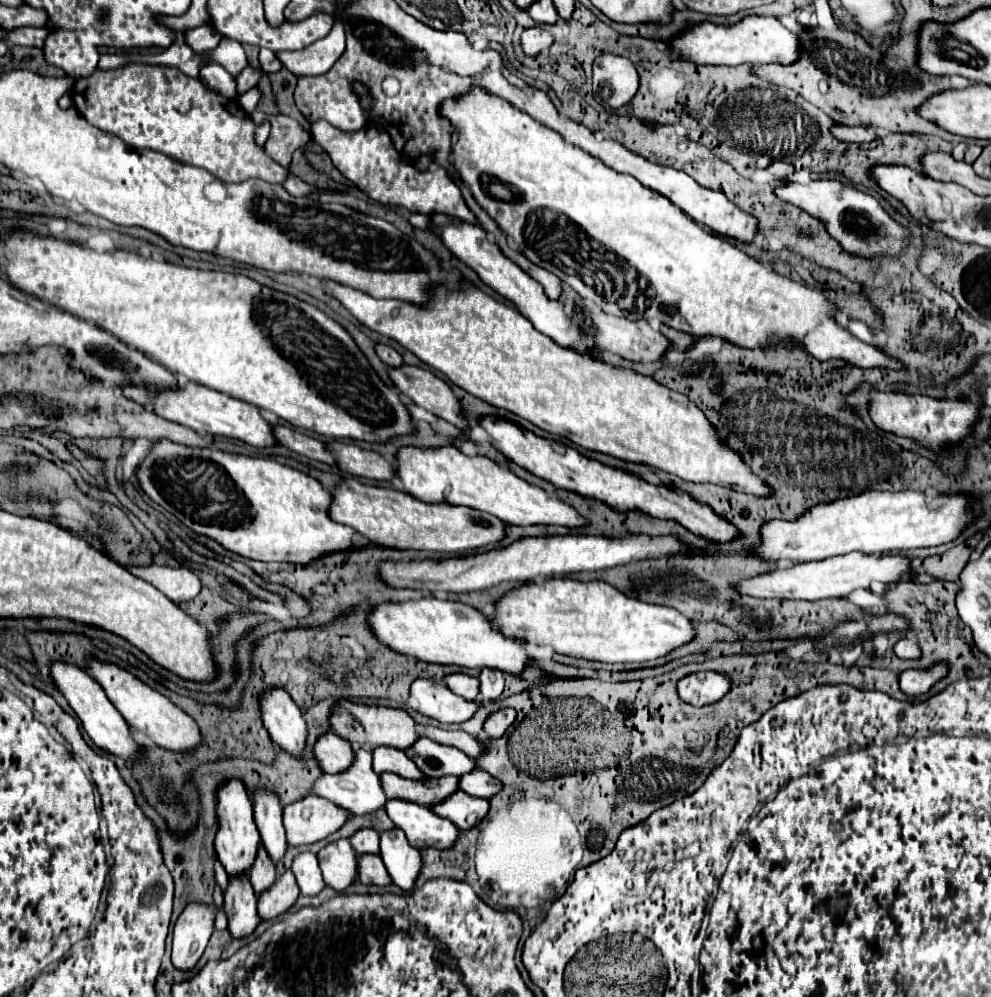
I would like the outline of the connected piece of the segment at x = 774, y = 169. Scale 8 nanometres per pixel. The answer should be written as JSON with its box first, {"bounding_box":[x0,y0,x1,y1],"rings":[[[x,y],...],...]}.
{"bounding_box":[768,161,795,179],"rings":[[[772,161],[770,165],[768,165],[768,171],[780,179],[780,177],[788,177],[788,175],[792,175],[795,169],[792,164],[784,161]]]}

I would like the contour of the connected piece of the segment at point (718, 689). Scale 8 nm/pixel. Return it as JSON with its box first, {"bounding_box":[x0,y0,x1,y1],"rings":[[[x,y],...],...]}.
{"bounding_box":[678,671,732,707],"rings":[[[696,671],[678,681],[678,695],[684,703],[704,707],[720,701],[732,689],[732,679],[720,671]]]}

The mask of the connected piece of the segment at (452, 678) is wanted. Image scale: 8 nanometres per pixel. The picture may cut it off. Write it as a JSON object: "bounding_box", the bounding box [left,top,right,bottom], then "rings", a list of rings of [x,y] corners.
{"bounding_box":[444,673,478,699],"rings":[[[450,673],[450,675],[444,675],[444,683],[446,687],[464,697],[464,699],[476,699],[478,697],[478,679],[472,677],[472,675],[466,675],[466,673]]]}

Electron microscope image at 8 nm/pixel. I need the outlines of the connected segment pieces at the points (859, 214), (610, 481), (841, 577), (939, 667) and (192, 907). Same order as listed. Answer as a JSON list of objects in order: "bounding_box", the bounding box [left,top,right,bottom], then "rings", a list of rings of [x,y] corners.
[{"bounding_box":[774,181,906,257],"rings":[[[786,181],[774,189],[774,195],[780,197],[786,203],[792,203],[806,213],[818,217],[824,221],[826,229],[834,239],[840,241],[840,245],[856,253],[860,257],[872,257],[872,255],[900,255],[902,241],[906,237],[904,227],[900,227],[880,205],[874,197],[860,193],[852,187],[846,187],[838,181],[810,181],[806,185]]]},{"bounding_box":[480,417,736,541],"rings":[[[482,417],[480,425],[486,429],[486,433],[492,437],[494,447],[506,455],[510,461],[514,461],[516,465],[524,467],[526,471],[534,473],[540,479],[546,479],[548,483],[552,483],[554,487],[566,489],[566,491],[574,491],[578,495],[584,497],[594,497],[604,501],[606,505],[610,505],[616,511],[644,511],[648,515],[660,517],[660,519],[674,519],[678,523],[684,523],[686,529],[690,529],[696,535],[702,535],[706,539],[712,541],[730,541],[736,537],[736,527],[732,527],[732,523],[728,523],[726,519],[718,517],[710,507],[696,503],[694,499],[690,499],[684,493],[676,493],[670,491],[664,485],[652,485],[644,479],[636,479],[620,469],[602,465],[600,461],[588,459],[584,455],[580,455],[576,449],[560,443],[560,441],[552,441],[552,439],[542,439],[538,435],[534,435],[528,429],[520,429],[518,425],[506,421],[506,419],[492,419],[492,417]]]},{"bounding_box":[734,553,912,601],"rings":[[[848,553],[836,555],[822,561],[810,563],[796,563],[792,567],[778,567],[766,571],[764,575],[756,575],[752,579],[744,579],[744,583],[736,583],[734,591],[740,595],[752,595],[756,599],[804,599],[804,601],[818,601],[818,599],[832,599],[832,597],[846,597],[850,591],[862,587],[868,589],[872,581],[880,581],[884,585],[898,583],[902,579],[912,579],[912,563],[906,557],[898,555],[880,555],[870,557],[862,553]]]},{"bounding_box":[900,663,948,695],"rings":[[[934,663],[928,669],[906,669],[900,673],[900,689],[906,695],[926,693],[946,673],[948,673],[948,663]]]},{"bounding_box":[172,903,218,971],"rings":[[[188,903],[174,923],[172,963],[176,969],[188,971],[204,953],[214,931],[218,907],[214,903]]]}]

